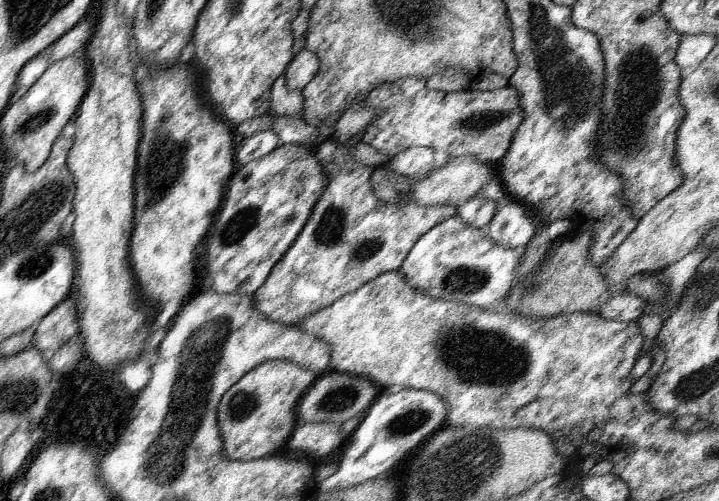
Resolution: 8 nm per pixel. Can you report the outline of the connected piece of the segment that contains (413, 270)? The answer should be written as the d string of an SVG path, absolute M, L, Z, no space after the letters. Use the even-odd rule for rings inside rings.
M450 216L429 228L416 241L398 268L399 272L412 289L433 299L499 309L519 272L522 250L493 244L485 236L485 229L467 226L458 216Z

